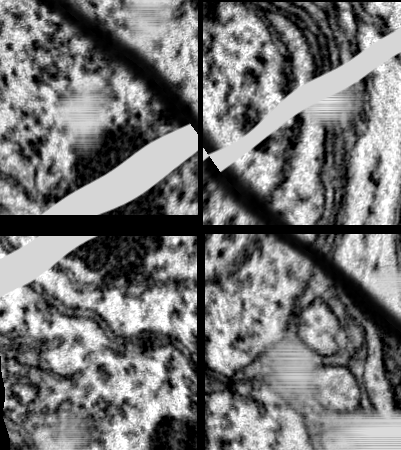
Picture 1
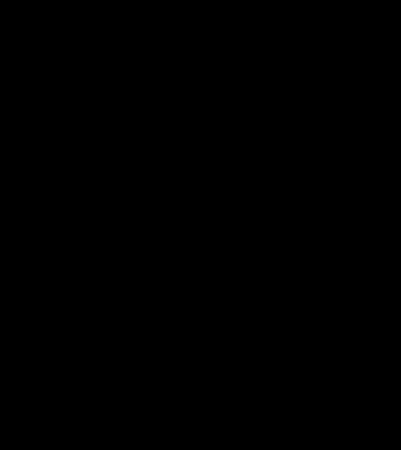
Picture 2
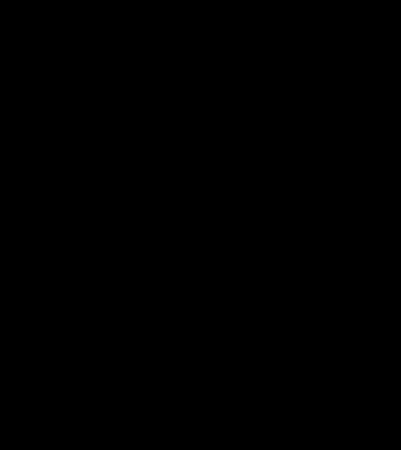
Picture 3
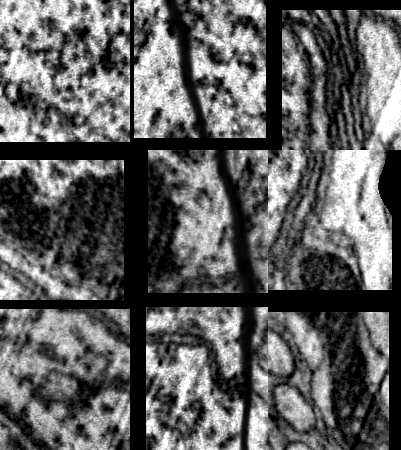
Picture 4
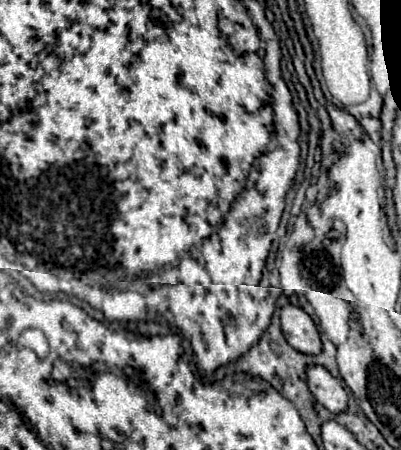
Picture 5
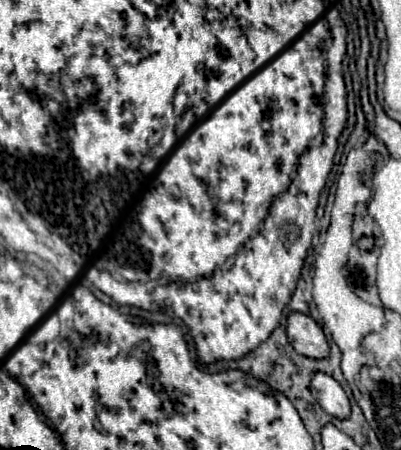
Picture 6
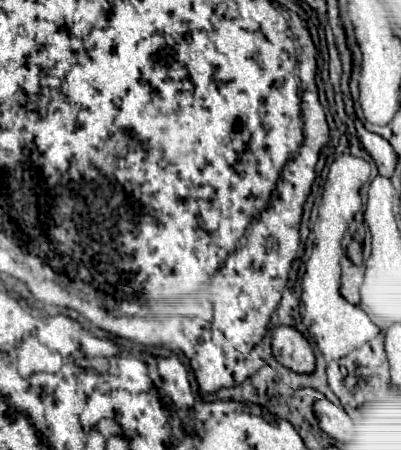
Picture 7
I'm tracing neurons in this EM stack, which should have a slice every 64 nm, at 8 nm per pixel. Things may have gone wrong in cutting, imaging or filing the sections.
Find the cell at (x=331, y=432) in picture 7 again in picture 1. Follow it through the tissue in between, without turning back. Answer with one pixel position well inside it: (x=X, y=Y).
(x=337, y=390)

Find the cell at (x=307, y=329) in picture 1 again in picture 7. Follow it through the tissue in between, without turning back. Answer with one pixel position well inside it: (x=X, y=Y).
(x=290, y=348)

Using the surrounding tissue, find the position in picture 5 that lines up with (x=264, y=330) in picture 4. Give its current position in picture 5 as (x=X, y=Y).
(x=271, y=306)

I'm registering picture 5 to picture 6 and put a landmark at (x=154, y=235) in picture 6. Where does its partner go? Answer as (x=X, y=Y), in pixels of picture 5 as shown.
(x=121, y=238)

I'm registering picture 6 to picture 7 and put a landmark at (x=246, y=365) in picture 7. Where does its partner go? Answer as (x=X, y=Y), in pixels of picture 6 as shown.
(x=246, y=344)

